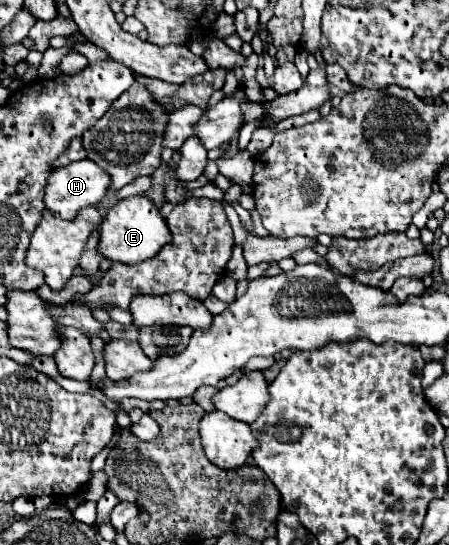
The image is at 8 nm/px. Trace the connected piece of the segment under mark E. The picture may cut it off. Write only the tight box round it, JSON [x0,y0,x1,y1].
[98,195,170,265]

